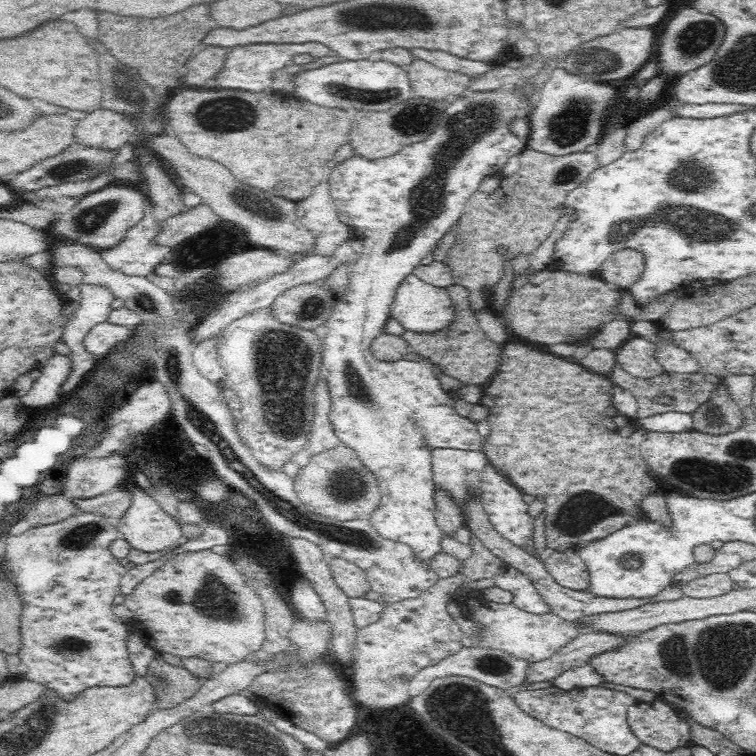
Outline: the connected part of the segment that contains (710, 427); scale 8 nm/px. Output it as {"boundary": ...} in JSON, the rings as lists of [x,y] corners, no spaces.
{"boundary":[[[717,385],[716,394],[706,404],[693,412],[693,430],[702,434],[722,436],[744,426],[745,416],[742,408]]]}

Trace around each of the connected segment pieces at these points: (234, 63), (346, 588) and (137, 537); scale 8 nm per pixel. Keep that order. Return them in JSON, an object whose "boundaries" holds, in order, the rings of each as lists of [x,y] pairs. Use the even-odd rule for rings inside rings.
{"boundaries":[[[[316,42],[234,47],[229,50],[224,71],[221,71],[216,78],[206,82],[205,87],[210,89],[236,89],[249,92],[270,91],[274,84],[272,79],[273,73],[280,69],[284,70],[286,66],[292,63],[292,58],[298,56],[298,54],[310,54],[310,56],[320,58],[321,56],[328,56],[330,49]]],[[[334,557],[328,560],[327,567],[334,582],[348,597],[362,597],[369,591],[366,575],[352,562]]],[[[129,486],[132,493],[130,506],[122,514],[122,517],[113,522],[115,529],[121,534],[121,538],[126,540],[126,544],[132,550],[146,552],[146,554],[156,554],[172,546],[181,536],[182,532],[173,518],[170,518],[155,503],[155,500],[146,492]]]]}

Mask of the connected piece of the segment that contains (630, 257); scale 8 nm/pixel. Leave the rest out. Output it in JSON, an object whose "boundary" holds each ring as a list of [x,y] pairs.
{"boundary":[[[634,250],[613,254],[600,263],[600,272],[596,272],[595,276],[613,288],[629,290],[643,273],[643,256]]]}

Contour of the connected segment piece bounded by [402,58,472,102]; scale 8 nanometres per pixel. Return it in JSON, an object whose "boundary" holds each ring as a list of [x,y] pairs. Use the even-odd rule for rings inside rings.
{"boundary":[[[412,58],[410,64],[402,67],[408,77],[409,85],[420,97],[427,99],[448,100],[462,96],[471,83],[472,77],[428,64],[423,60]]]}

